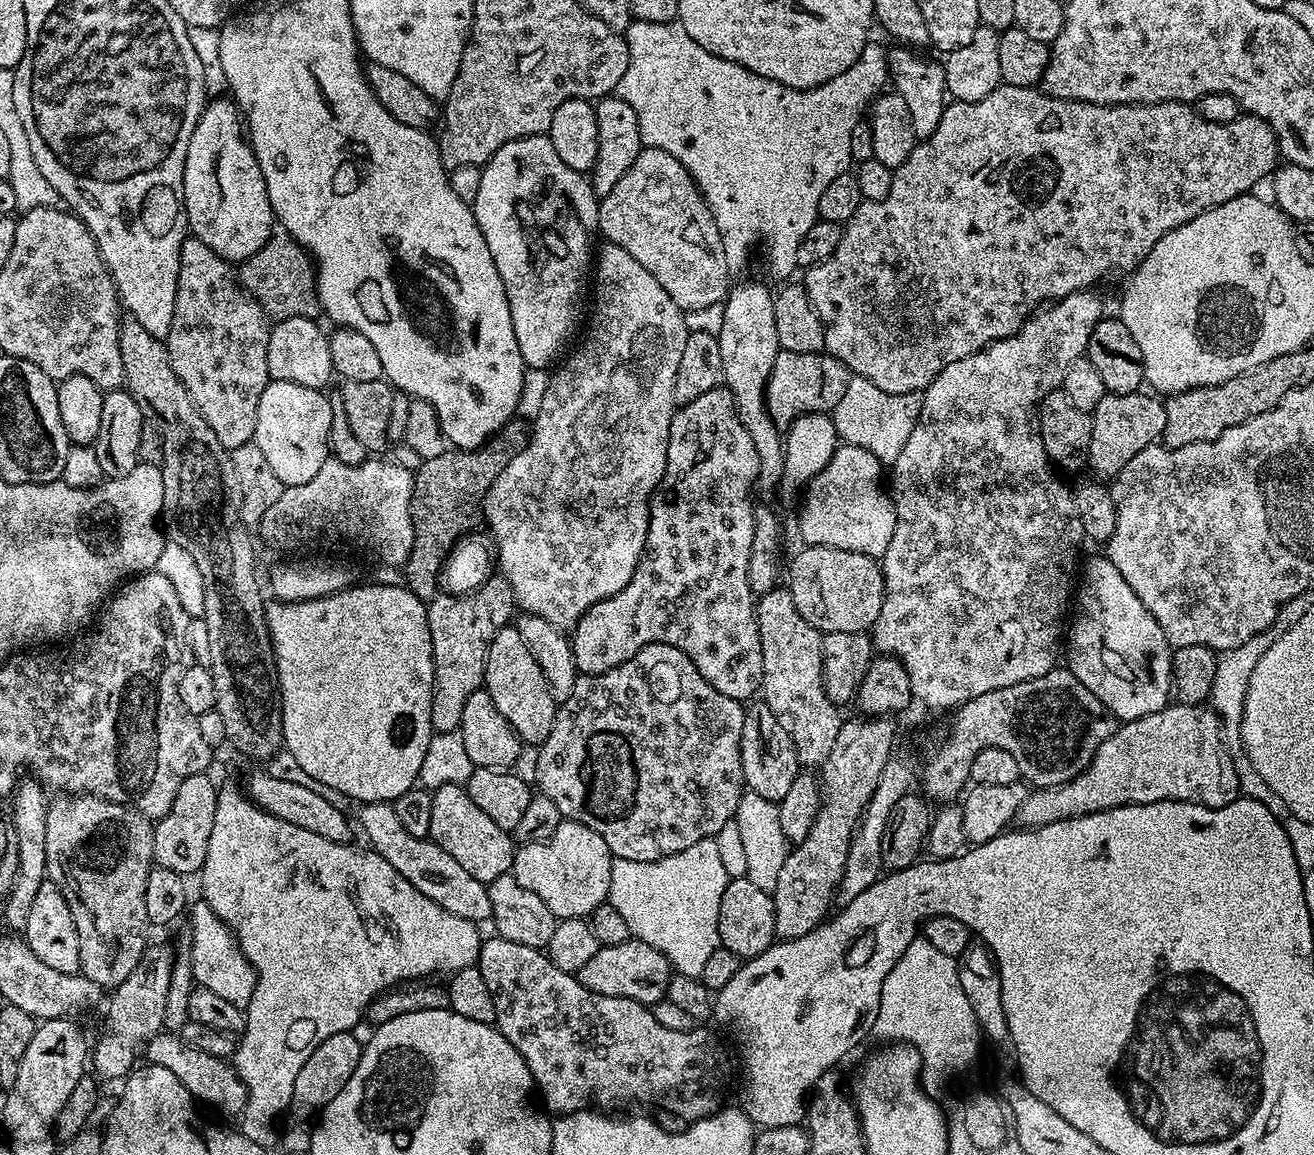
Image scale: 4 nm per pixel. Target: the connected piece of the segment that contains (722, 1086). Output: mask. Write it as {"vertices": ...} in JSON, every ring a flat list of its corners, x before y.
{"vertices":[[495,934,489,936,489,940,487,937,481,943,478,967,487,988,491,990,492,997,494,998,494,1010,496,1011,495,1027,499,1028,501,1034,510,1042,510,1046,514,1046,514,1050,518,1050,518,1054,522,1054,522,1058,532,1075,535,1091,538,1093,538,1096,544,1099,545,1106,552,1111,552,1114,579,1112,587,1109,591,1105,588,1104,591,1100,596,1103,593,1105,599,1106,604,1110,616,1110,612,1108,620,1108,624,1103,649,1104,656,1111,654,1119,660,1127,668,1132,682,1132,694,1122,698,1122,702,1118,720,1111,725,1103,724,1091,728,1088,728,1056,724,1053,724,1048,720,1045,720,1040,714,1033,707,1032,704,1026,691,1028,688,1032,669,1030,667,1026,662,1026,658,1023,658,1018,654,1018,649,1005,639,1004,630,998,614,998,610,994,594,994,594,990,586,990,586,986,582,986,579,979,573,973,558,970,558,966,554,966,554,962,549,958,547,951,531,948,530,946,522,946,519,942,510,942,506,938]]}

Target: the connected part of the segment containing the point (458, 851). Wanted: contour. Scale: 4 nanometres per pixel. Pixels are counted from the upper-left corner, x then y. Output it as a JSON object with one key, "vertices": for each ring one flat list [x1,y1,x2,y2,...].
{"vertices":[[447,784,432,792,434,814,430,818,430,839,450,858,455,858,478,882,490,885,494,878,506,876,512,870,514,840,502,826,494,826,494,822,483,810,478,810,474,802,470,802,470,794,463,784]]}

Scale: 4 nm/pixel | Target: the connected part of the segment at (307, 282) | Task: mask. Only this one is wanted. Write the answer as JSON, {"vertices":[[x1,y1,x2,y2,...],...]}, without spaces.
{"vertices":[[283,230,273,231,258,254,246,258,239,265,238,279,241,288,264,308,273,321,286,318,310,318,321,315,320,298,316,289,316,266,307,250]]}

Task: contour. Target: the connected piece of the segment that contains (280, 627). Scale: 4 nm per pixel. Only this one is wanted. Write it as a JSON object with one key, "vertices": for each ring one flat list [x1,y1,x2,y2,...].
{"vertices":[[360,584,349,586,341,592,331,592,317,600,293,600,291,602,272,602,267,605,268,629,272,635,272,649,276,655,276,669,280,683,280,705,282,706,283,747,288,748,292,760,305,772,309,781,317,785,325,784,338,790,349,801,360,804,386,804,396,800,406,790,417,787,422,758,426,758,426,746,430,746,432,723,432,687,434,686,434,654,430,642,430,622,428,604,418,599,407,586,396,584]]}

